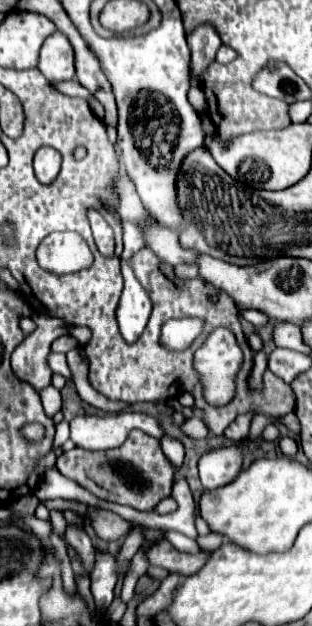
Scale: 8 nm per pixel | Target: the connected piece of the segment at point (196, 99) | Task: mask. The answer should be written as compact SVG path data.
M190 72L188 100L190 100L190 104L192 104L194 108L202 108L202 110L206 110L206 98L204 98L204 94L202 94L202 90L200 90L200 84L198 84L198 80L196 80L196 76L194 76L192 72Z

